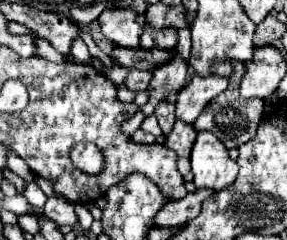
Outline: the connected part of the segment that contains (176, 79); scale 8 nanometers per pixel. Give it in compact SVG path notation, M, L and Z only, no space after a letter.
M171 51L171 53L173 53L173 59L167 65L153 69L153 79L147 87L149 101L141 109L145 115L151 115L161 101L165 101L171 93L179 93L185 87L187 63L179 57L177 51Z

